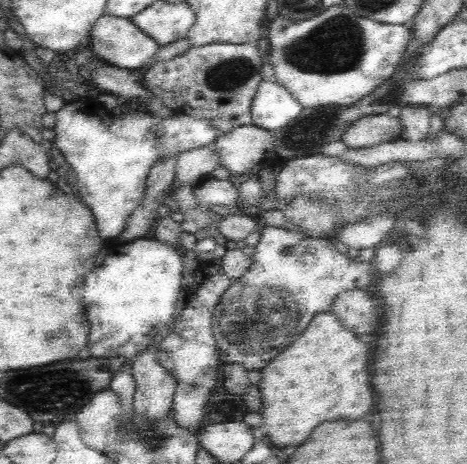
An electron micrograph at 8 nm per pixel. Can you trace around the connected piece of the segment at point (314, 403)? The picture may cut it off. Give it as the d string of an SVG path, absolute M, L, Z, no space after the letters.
M333 313L315 315L295 343L259 370L265 439L279 447L297 447L319 423L361 419L373 407L369 361L369 347L353 331L343 329Z

